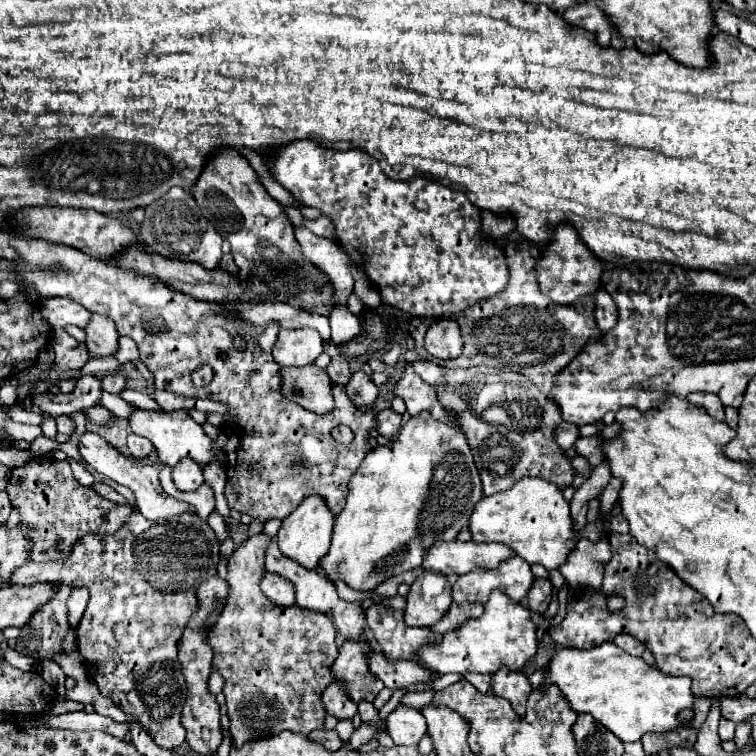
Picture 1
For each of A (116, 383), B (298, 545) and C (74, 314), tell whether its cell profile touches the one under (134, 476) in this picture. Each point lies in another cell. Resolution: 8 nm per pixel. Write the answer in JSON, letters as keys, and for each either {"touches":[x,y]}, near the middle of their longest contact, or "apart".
{"A":"apart","B":"apart","C":"apart"}

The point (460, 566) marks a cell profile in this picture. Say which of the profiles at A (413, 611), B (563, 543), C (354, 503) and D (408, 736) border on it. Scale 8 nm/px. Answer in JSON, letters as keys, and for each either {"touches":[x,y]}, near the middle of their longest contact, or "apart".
{"A":{"touches":[435,571]},"B":{"touches":[497,543]},"C":{"touches":[433,546]},"D":"apart"}

